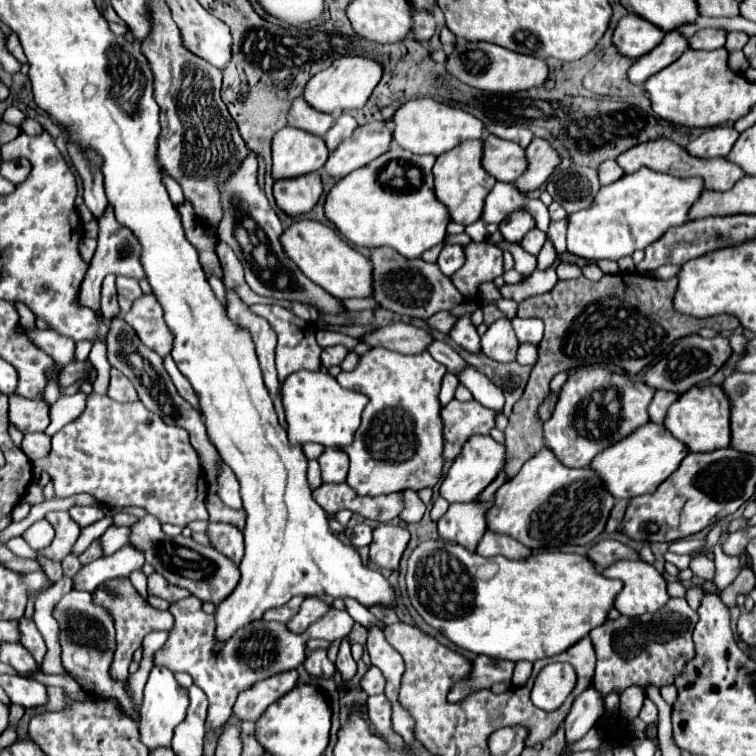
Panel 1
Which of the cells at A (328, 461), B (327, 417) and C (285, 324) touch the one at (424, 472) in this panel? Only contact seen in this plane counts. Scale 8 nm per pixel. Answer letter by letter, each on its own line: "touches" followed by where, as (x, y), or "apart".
A: touches (348, 462)
B: touches (362, 411)
C: apart

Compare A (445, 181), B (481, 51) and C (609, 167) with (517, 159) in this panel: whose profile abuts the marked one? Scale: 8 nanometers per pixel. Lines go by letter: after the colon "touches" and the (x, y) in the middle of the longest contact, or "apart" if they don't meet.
A: touches (483, 164)
B: apart
C: apart

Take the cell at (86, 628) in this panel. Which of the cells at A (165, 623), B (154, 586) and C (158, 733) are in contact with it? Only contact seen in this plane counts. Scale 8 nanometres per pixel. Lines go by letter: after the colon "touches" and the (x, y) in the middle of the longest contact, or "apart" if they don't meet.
A: touches (115, 636)
B: apart
C: touches (138, 715)

